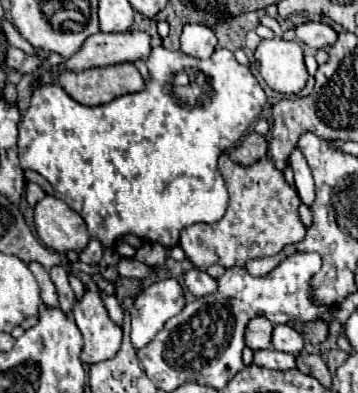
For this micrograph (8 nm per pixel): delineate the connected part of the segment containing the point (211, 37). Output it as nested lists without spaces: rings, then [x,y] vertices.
[[[184,25],[180,35],[180,51],[190,57],[208,59],[216,47],[216,35],[204,25]]]

